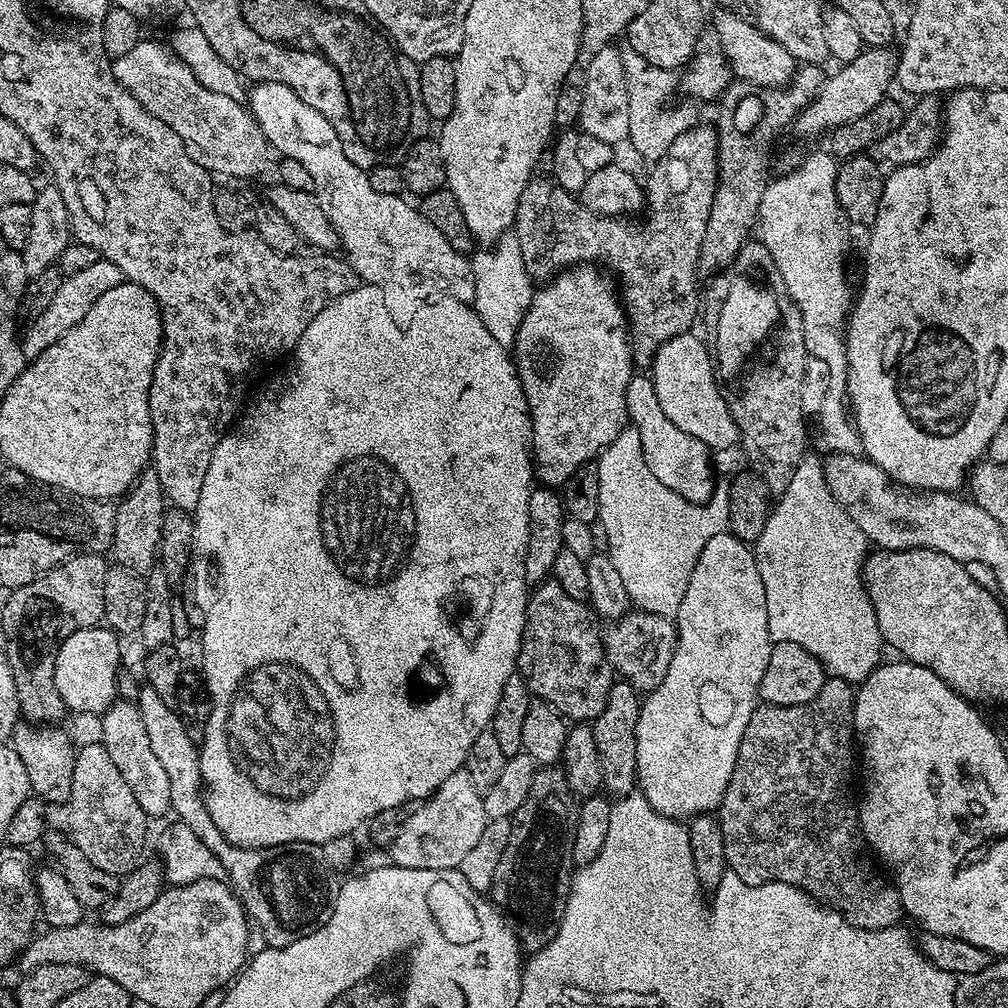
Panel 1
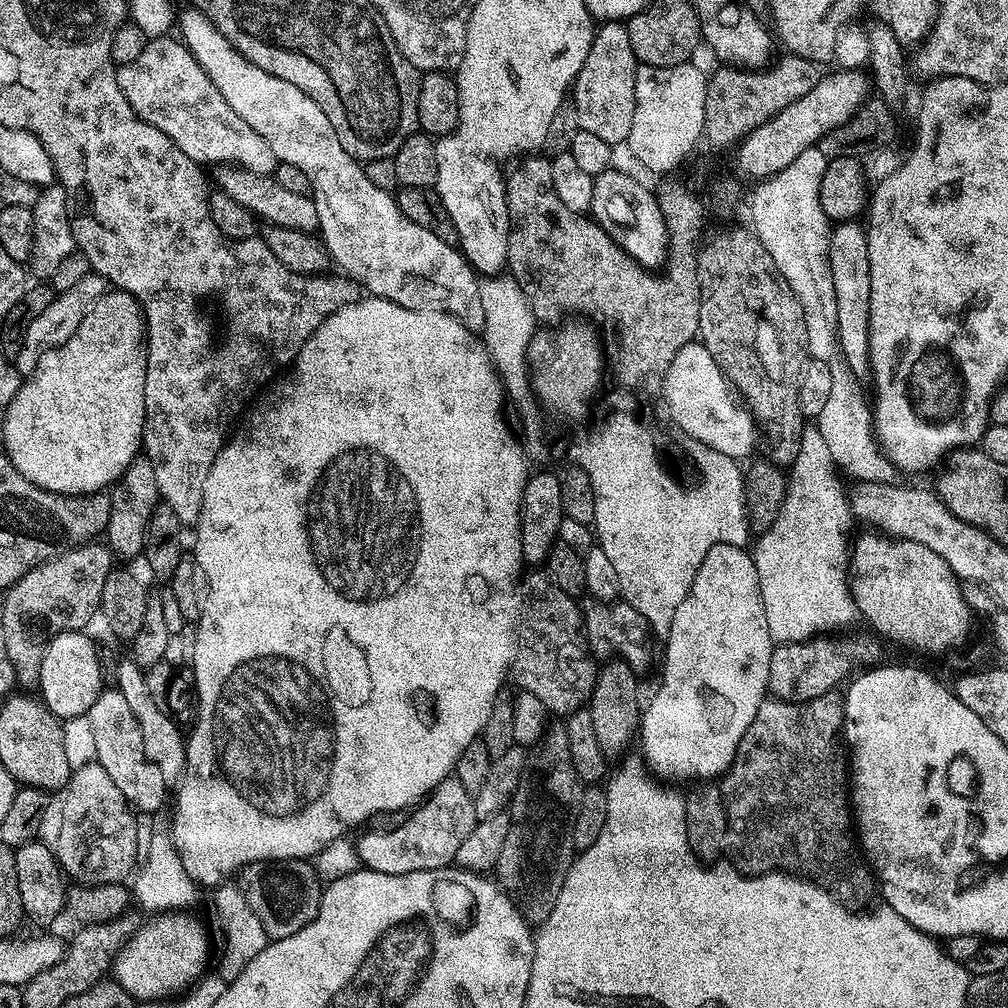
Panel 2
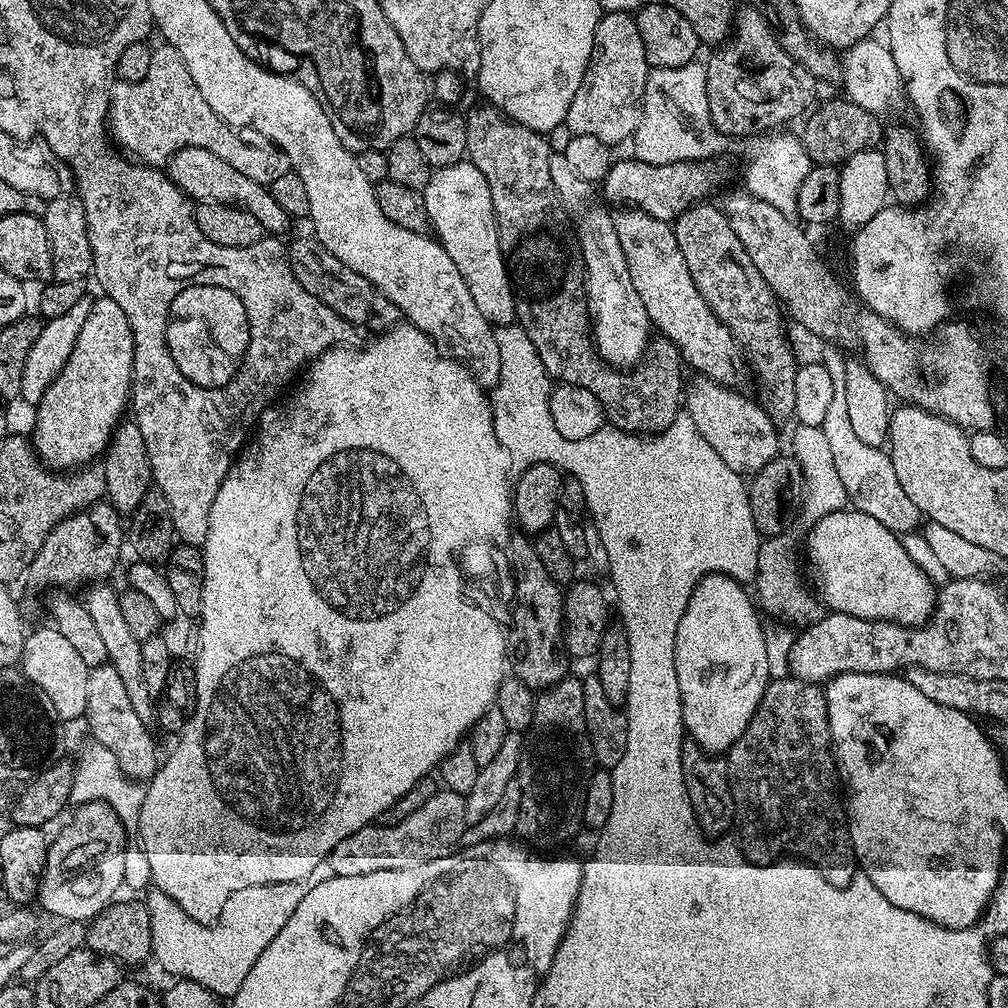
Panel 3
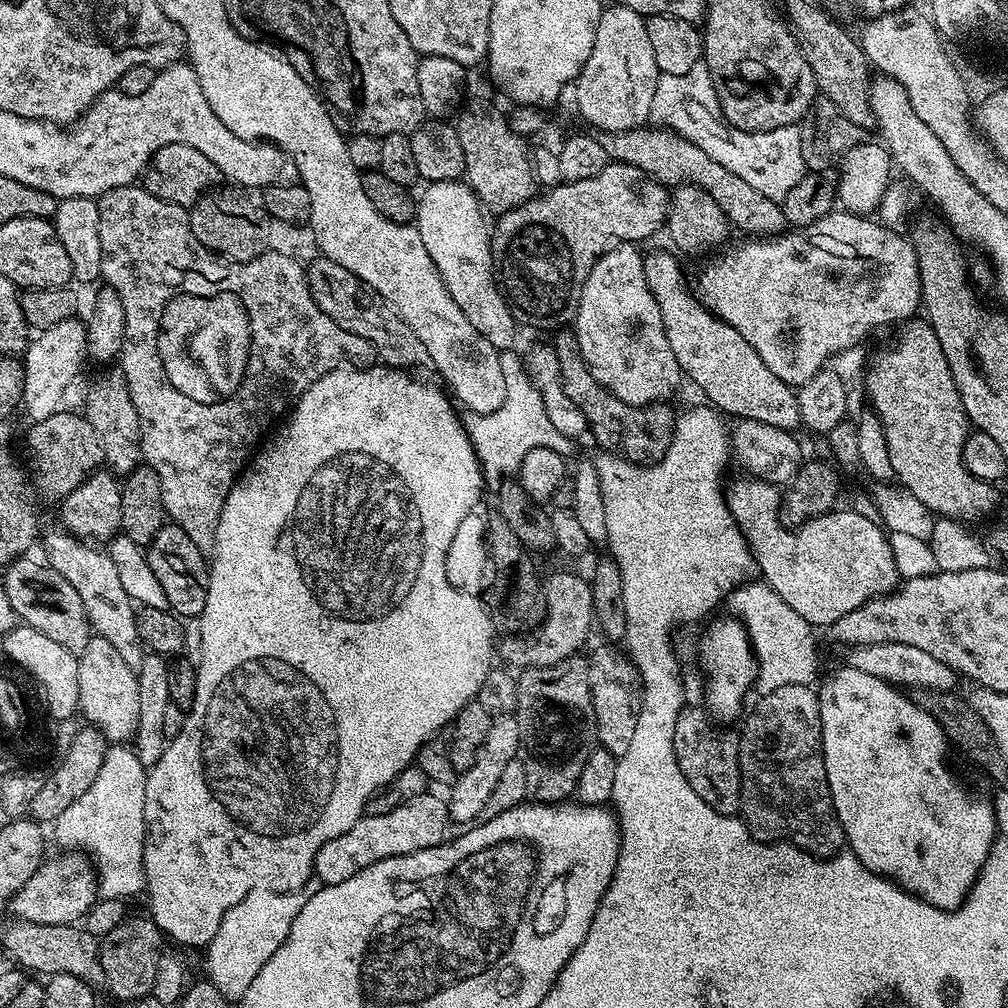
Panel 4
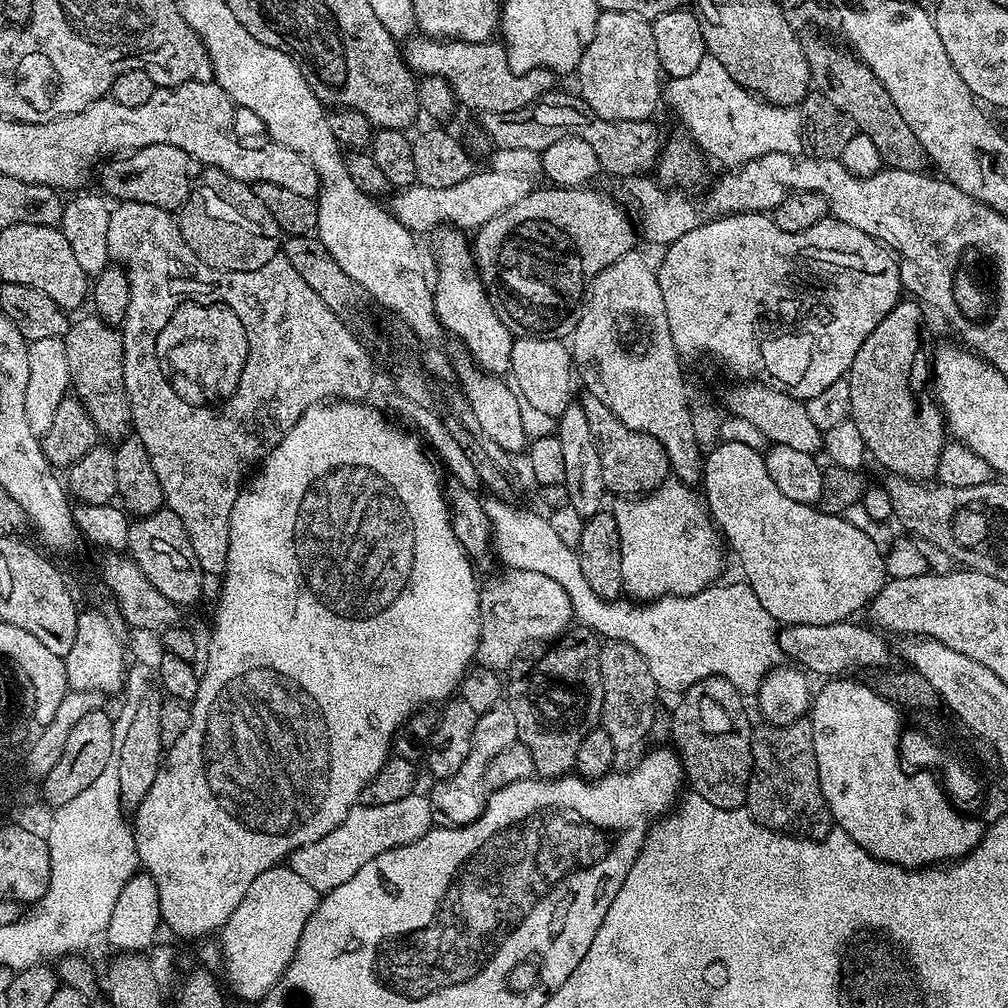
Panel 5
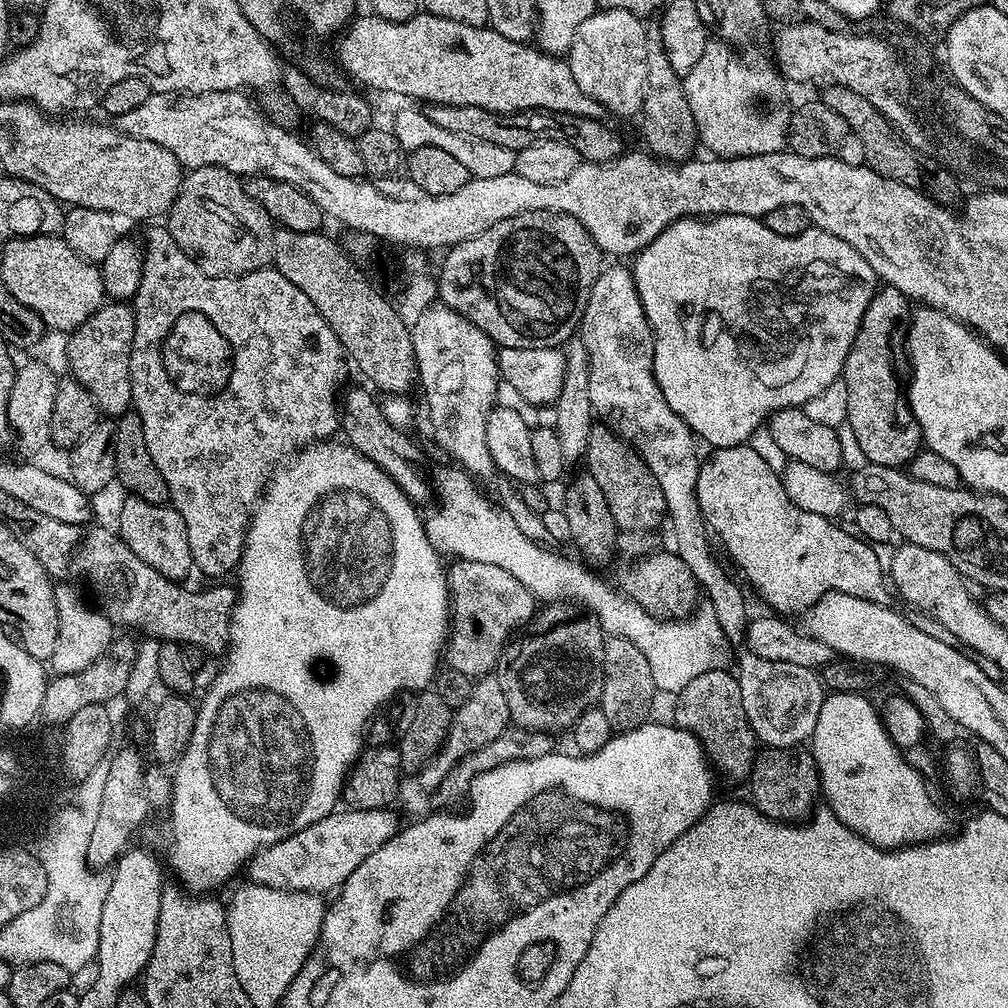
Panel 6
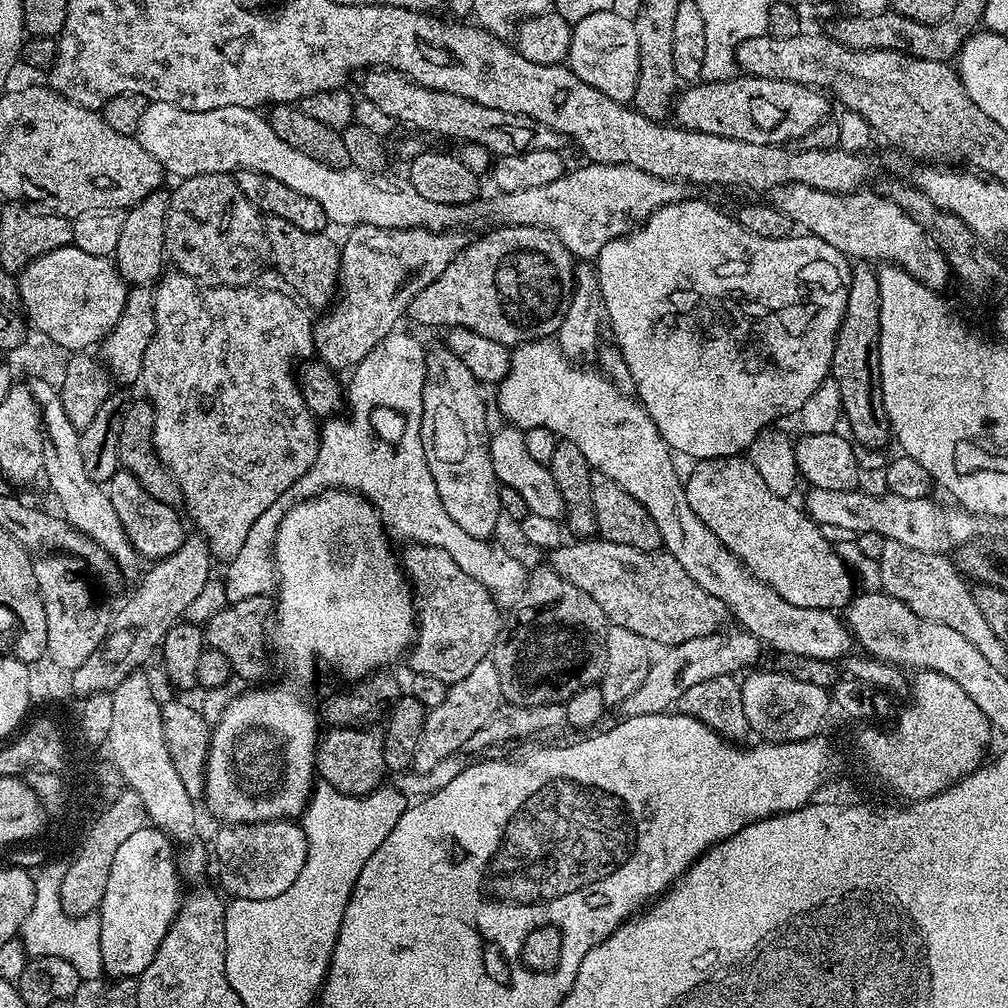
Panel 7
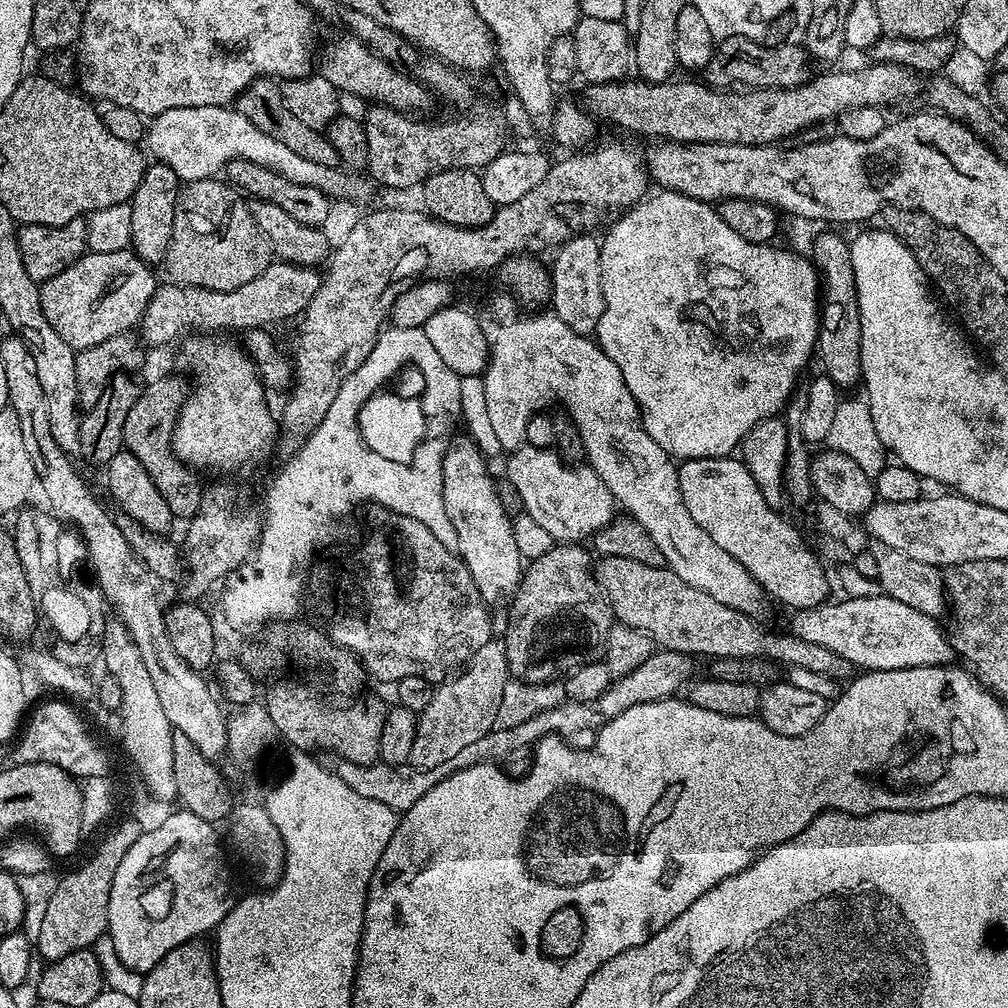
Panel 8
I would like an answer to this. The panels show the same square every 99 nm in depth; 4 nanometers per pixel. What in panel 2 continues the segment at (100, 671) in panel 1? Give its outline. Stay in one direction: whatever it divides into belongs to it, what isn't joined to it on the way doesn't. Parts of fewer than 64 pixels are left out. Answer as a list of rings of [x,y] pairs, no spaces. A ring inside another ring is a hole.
[[[83,631],[58,634],[44,648],[38,681],[39,699],[61,721],[87,716],[90,706],[102,690],[100,684],[100,656],[92,640]]]

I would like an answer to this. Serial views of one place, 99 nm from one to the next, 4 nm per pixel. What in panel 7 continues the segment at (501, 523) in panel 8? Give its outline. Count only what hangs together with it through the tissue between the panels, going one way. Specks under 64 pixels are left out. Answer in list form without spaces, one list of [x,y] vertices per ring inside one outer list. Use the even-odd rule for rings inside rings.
[[[440,346],[433,352],[431,349],[427,357],[428,377],[424,379],[424,409],[418,433],[424,447],[423,459],[433,475],[446,514],[474,538],[487,541],[496,523],[502,520],[502,485],[494,474],[494,462],[490,458],[490,427],[480,401],[482,388],[474,374],[447,346]]]

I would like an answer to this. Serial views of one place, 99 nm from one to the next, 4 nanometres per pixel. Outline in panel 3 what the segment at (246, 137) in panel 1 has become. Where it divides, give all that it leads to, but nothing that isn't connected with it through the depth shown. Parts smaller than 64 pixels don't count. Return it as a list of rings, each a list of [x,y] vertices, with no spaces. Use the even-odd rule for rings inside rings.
[[[161,43],[153,47],[150,71],[146,73],[146,78],[138,82],[117,79],[113,83],[112,99],[108,101],[108,127],[111,139],[129,157],[153,166],[167,165],[172,155],[178,150],[190,146],[202,146],[202,150],[210,150],[213,154],[218,154],[222,162],[230,162],[230,166],[235,166],[241,174],[246,174],[246,178],[254,178],[254,182],[262,182],[270,186],[278,177],[290,171],[290,165],[283,150],[275,146],[259,148],[256,144],[247,144],[240,137],[243,135],[233,131],[222,118],[218,118],[218,114],[214,114],[214,110],[210,110],[206,98],[202,98],[202,90],[198,90],[194,78],[190,78],[190,70],[186,70],[186,62],[182,62],[182,54],[178,54],[178,50],[171,44]]]

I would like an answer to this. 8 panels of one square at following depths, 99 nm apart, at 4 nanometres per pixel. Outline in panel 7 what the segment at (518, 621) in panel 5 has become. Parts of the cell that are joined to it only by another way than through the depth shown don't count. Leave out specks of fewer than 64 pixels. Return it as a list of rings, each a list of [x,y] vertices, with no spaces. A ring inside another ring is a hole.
[[[409,543],[405,548],[408,549],[405,550],[404,556],[402,552],[402,567],[410,581],[416,606],[416,635],[406,661],[408,660],[413,673],[430,674],[441,680],[445,686],[454,685],[466,678],[466,674],[470,674],[470,670],[474,670],[478,662],[489,659],[492,643],[502,627],[502,612],[497,608],[486,586],[470,578],[446,551],[438,549],[437,546],[416,543]]]

